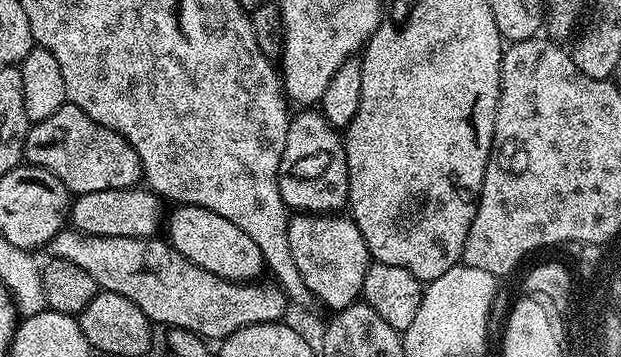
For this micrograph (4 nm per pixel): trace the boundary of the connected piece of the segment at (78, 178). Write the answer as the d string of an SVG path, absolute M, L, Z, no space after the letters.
M67 101L60 106L58 113L29 126L24 158L31 166L41 167L54 173L54 177L58 177L58 181L62 181L73 196L98 193L102 189L134 187L142 179L138 153L134 153L132 146L114 129L106 129L106 125L98 125L89 115L82 113L78 105Z

